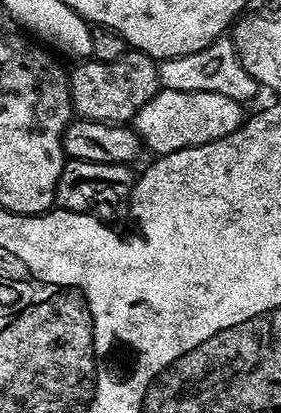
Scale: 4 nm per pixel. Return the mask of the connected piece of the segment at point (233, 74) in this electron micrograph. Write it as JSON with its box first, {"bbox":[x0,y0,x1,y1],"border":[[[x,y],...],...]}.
{"bbox":[158,38,260,106],"border":[[[223,38],[200,50],[200,54],[188,54],[184,58],[164,60],[158,66],[158,79],[161,87],[167,92],[199,92],[200,94],[224,94],[236,103],[246,106],[260,93],[260,85],[254,81],[252,74],[244,70],[236,54],[233,39]]]}

